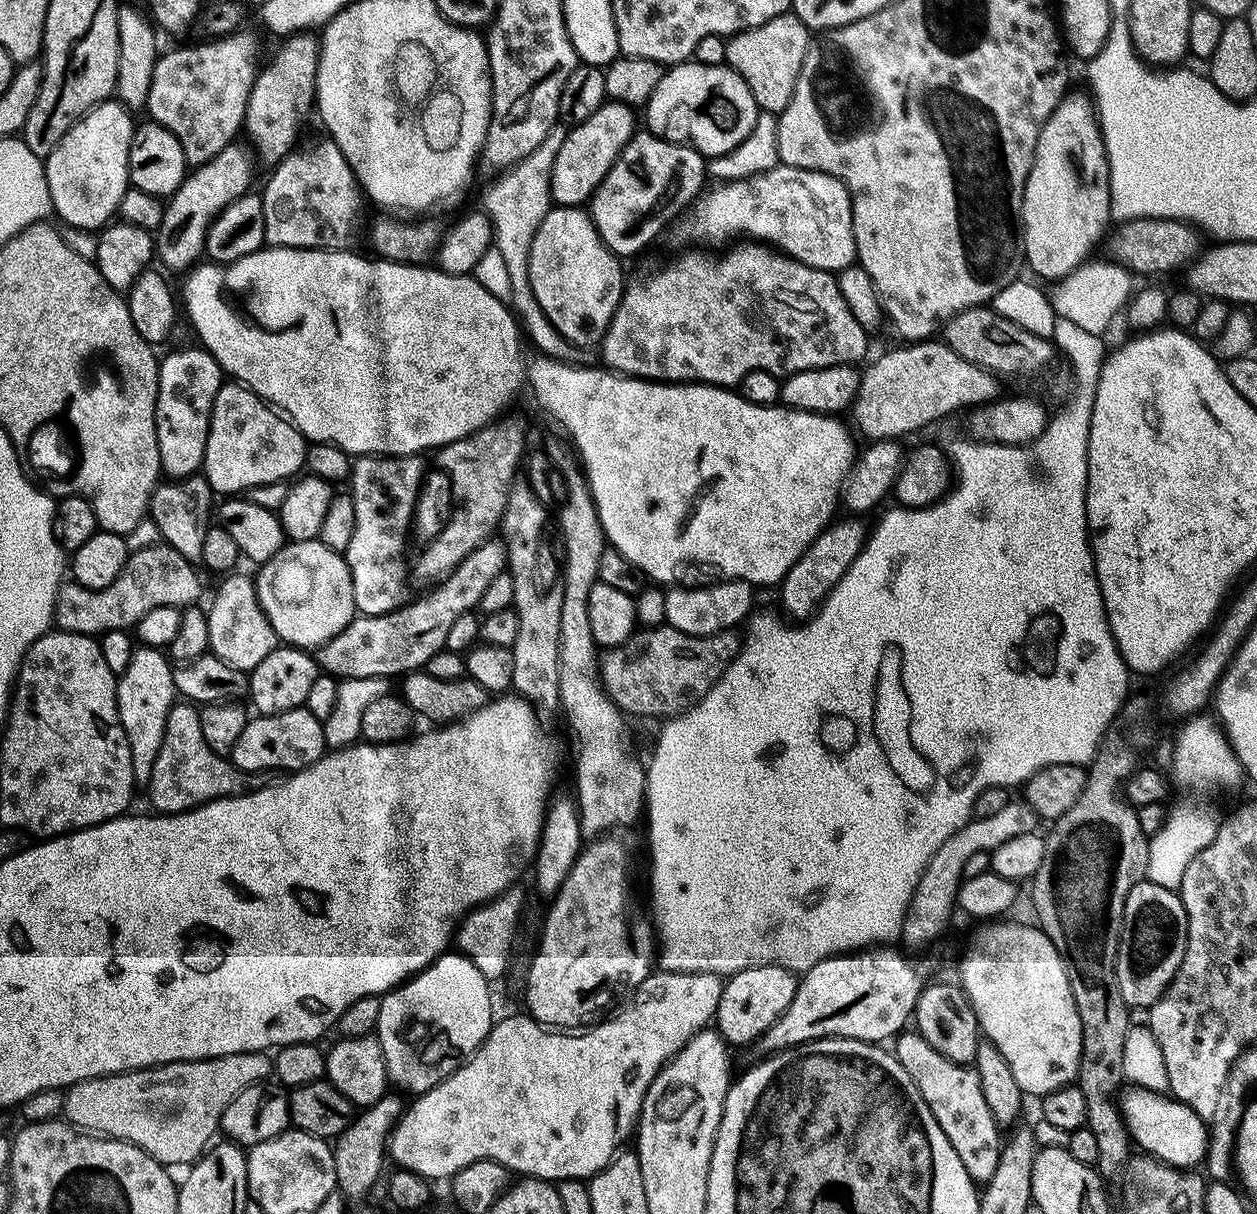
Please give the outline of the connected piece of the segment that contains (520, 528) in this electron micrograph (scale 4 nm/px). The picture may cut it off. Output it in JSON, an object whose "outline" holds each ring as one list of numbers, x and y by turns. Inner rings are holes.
{"outline":[[516,482,508,492,508,501,498,525,506,553,506,571,512,576,514,586,512,608,518,618,518,634,510,649,514,664,511,687,515,695,524,697,537,709,556,708,560,703,559,624,556,622,556,612,552,613,551,609,540,604,534,581,539,540,546,532,544,512,545,504,535,497,527,483]]}

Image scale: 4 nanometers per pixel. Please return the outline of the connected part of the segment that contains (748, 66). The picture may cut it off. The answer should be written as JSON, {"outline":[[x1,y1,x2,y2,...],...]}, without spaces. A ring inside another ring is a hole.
{"outline":[[791,11,783,12,762,26,733,32,726,40,726,64,740,75,742,82,754,94,754,102,760,112,779,114,790,106,802,62,810,43,810,30]]}

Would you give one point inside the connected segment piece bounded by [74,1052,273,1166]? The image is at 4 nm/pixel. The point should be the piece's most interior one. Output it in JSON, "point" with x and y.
{"point":[152,1108]}

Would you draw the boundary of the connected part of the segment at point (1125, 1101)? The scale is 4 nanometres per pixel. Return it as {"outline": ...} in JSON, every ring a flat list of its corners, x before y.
{"outline":[[1129,1087,1118,1100,1120,1112,1128,1127,1133,1145,1141,1153,1156,1157,1173,1168,1192,1170,1205,1159,1208,1148,1209,1125,1190,1106,1148,1088]]}

